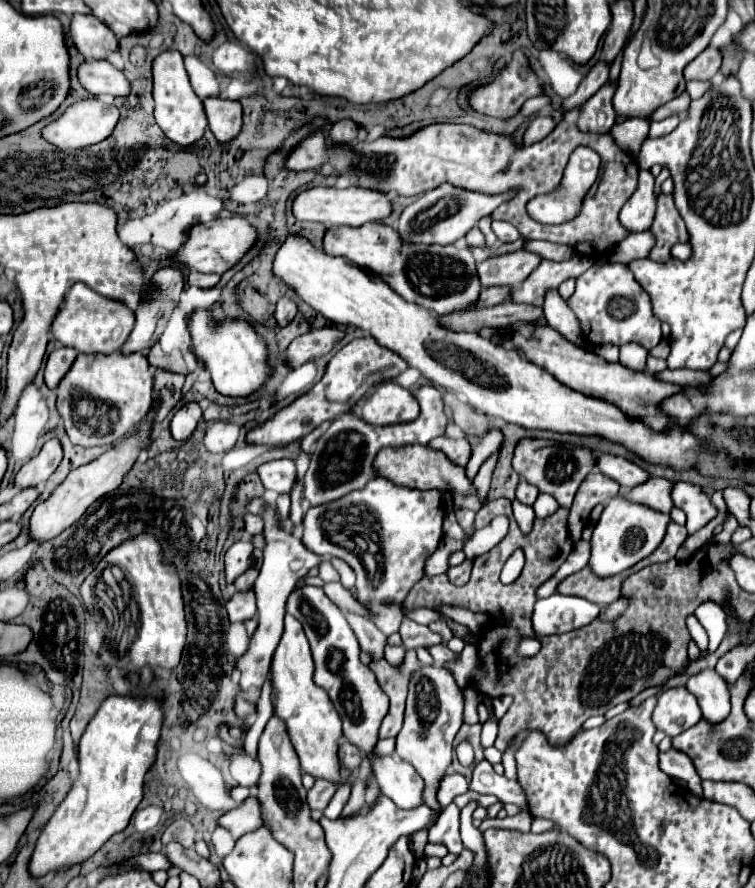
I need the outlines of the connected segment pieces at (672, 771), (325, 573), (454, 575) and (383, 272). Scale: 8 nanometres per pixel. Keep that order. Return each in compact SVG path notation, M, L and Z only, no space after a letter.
M671 748L667 752L661 752L659 760L661 760L659 766L661 766L661 770L665 774L669 774L673 778L685 780L689 784L689 788L693 792L697 792L697 796L703 794L703 790L701 790L701 778L699 778L699 774L695 774L695 766L691 764L691 758L687 758L683 752Z
M323 560L323 562L319 564L319 578L321 578L323 582L337 582L337 580L339 580L339 574L337 574L335 568L331 566L331 562Z
M465 560L465 562L461 562L459 566L451 566L449 570L447 570L447 576L449 576L449 580L451 582L455 582L457 586L461 586L461 584L465 584L467 580L469 580L469 574L471 574L471 560Z
M367 222L359 228L329 228L323 238L323 250L331 256L345 256L359 268L369 268L371 272L381 276L407 302L415 302L427 310L433 310L435 314L467 310L471 302L477 300L481 290L475 260L469 248L459 248L455 244L405 244L399 238L397 230L379 222Z

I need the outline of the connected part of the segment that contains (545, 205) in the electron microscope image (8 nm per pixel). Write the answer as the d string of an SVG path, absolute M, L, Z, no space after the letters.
M581 146L579 150L573 150L573 154L569 158L569 164L567 164L567 168L565 168L563 173L563 182L561 182L555 192L533 198L527 204L529 216L533 216L535 220L539 220L543 224L559 224L559 222L571 220L577 214L577 210L579 210L579 202L585 196L585 190L589 190L591 184L597 180L599 166L601 166L599 154L595 154L595 150L591 150L589 146Z

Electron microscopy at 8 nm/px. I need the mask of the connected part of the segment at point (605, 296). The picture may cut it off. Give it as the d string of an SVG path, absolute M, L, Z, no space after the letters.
M607 264L603 268L593 266L583 272L577 278L575 294L567 300L567 304L575 312L585 340L593 346L623 346L629 342L637 342L643 348L651 350L661 342L661 322L651 312L647 292L639 286L625 264Z

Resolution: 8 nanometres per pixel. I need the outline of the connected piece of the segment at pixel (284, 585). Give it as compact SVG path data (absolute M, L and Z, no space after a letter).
M267 504L261 512L263 518L263 536L265 536L265 560L261 566L261 572L255 580L255 596L257 596L257 608L259 608L259 626L251 638L249 650L237 660L237 668L241 670L241 690L247 690L251 686L261 686L269 674L271 658L275 652L275 646L281 640L283 634L283 616L285 616L285 602L291 594L291 586L299 582L301 576L307 574L309 568L317 566L323 558L319 554L311 554L307 546L303 546L301 538L289 532L281 526L281 520L277 516L275 504Z

